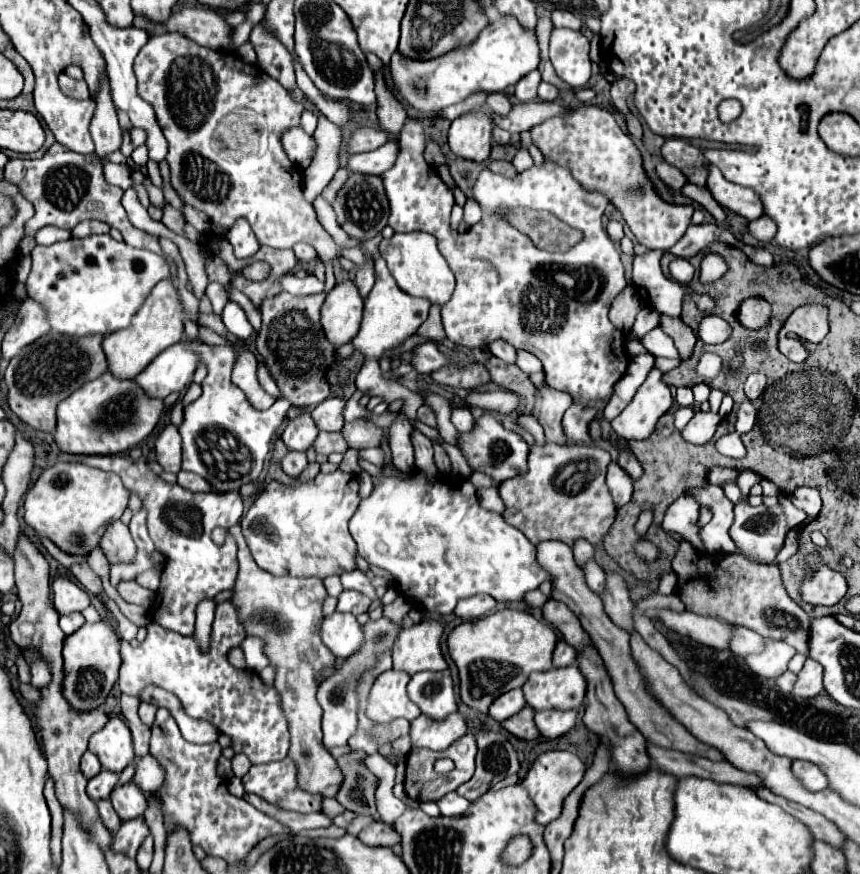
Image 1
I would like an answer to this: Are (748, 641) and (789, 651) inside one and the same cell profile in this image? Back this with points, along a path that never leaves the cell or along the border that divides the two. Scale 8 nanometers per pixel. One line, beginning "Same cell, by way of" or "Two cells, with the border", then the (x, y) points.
Two cells, with the border (742, 659), (744, 657), (747, 657), (748, 655), (751, 655), (752, 653), (763, 652), (766, 648), (766, 639)

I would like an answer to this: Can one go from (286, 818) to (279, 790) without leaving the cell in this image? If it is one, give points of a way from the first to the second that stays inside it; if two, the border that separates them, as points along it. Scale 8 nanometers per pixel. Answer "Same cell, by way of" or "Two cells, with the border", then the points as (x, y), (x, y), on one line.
Two cells, with the border (246, 793), (256, 794), (265, 802), (269, 802), (269, 804), (286, 811), (303, 814), (322, 811)

